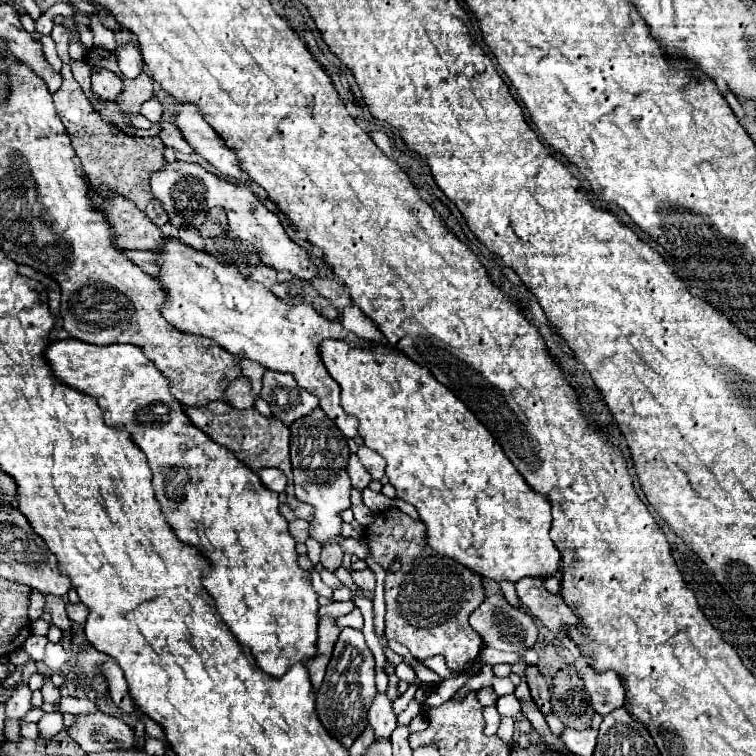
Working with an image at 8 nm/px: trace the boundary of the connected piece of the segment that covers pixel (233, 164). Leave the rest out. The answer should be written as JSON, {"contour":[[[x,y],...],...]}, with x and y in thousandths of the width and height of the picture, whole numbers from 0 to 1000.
{"contour":[[[239,138],[237,148],[231,151],[231,164],[242,175],[247,188],[258,196],[258,201],[269,206],[282,222],[313,241],[329,241],[327,228],[321,228],[321,222],[316,220],[313,201],[295,190],[295,183],[271,164],[266,148],[258,140]]]}

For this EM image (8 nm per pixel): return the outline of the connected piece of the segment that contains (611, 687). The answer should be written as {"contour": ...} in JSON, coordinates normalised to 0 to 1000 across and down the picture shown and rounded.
{"contour":[[[763,865],[761,881],[766,894],[774,899],[774,910],[782,921],[782,934],[790,944],[803,947],[827,931],[827,910],[813,889],[787,889],[771,865]]]}

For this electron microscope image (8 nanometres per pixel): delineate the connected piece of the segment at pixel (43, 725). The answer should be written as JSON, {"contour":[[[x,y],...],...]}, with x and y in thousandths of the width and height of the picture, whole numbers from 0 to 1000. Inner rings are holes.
{"contour":[[[78,939],[73,942],[62,942],[54,952],[52,952],[52,971],[60,976],[73,974],[78,966],[83,966],[83,944]]]}

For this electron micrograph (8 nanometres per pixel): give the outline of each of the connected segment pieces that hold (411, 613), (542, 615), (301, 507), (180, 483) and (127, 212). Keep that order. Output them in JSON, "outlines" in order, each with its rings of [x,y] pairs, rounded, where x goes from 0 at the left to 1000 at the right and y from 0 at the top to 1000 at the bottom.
{"outlines":[[[[530,675],[504,677],[496,690],[485,696],[488,725],[501,749],[515,751],[520,738],[530,741],[528,757],[509,762],[512,796],[512,847],[530,849],[549,870],[567,870],[586,865],[591,884],[610,892],[612,884],[634,865],[636,841],[620,828],[620,815],[642,794],[636,762],[612,746],[578,733],[562,714],[562,693],[544,688]]],[[[689,765],[681,772],[687,796],[697,802],[702,815],[713,817],[739,844],[750,844],[750,828],[763,828],[766,820],[739,786],[726,783],[716,767]]],[[[380,638],[380,667],[390,675],[390,680],[393,680],[393,685],[403,685],[403,688],[411,688],[411,683],[414,683],[414,672],[409,669],[409,667],[403,667],[403,664],[396,664],[393,659],[390,659],[390,653],[388,653],[388,638]]],[[[89,447],[65,455],[62,479],[73,497],[81,497],[89,511],[128,526],[142,561],[163,561],[173,571],[173,582],[192,598],[202,622],[205,656],[221,690],[229,696],[237,714],[261,722],[282,746],[284,754],[271,762],[271,778],[279,783],[292,817],[321,857],[337,868],[343,884],[353,892],[374,894],[382,881],[411,870],[419,849],[422,788],[411,775],[411,762],[393,746],[390,714],[382,706],[382,690],[369,677],[366,651],[348,643],[345,632],[327,614],[316,611],[306,595],[284,587],[284,582],[250,556],[237,529],[224,519],[224,500],[216,497],[184,458],[126,458],[102,447]]],[[[149,259],[149,267],[136,267],[136,280],[142,280],[142,291],[157,310],[155,320],[157,328],[184,328],[184,331],[208,331],[213,328],[226,312],[218,312],[200,291],[194,291],[179,270],[163,265],[160,259]]]]}

